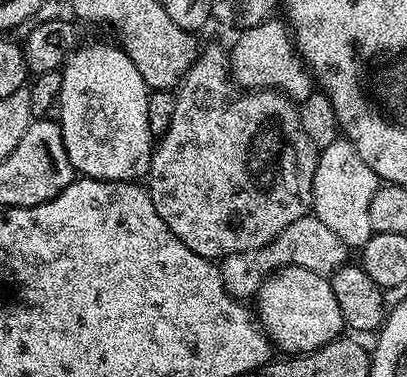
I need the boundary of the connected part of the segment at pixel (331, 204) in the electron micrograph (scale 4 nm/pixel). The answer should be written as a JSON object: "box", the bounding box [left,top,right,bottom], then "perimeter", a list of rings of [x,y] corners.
{"box":[312,139,379,247],"perimeter":[[[344,139],[332,141],[316,154],[313,166],[313,203],[312,216],[322,221],[330,231],[335,231],[339,239],[350,247],[360,247],[373,236],[369,208],[371,195],[375,195],[379,178],[363,159],[351,142]]]}

